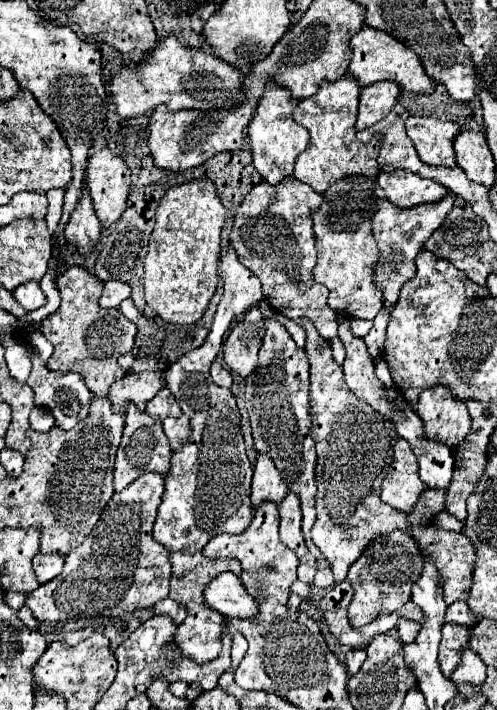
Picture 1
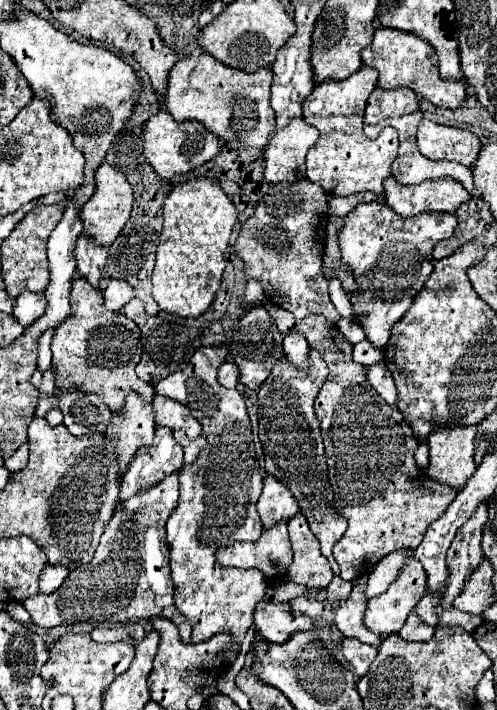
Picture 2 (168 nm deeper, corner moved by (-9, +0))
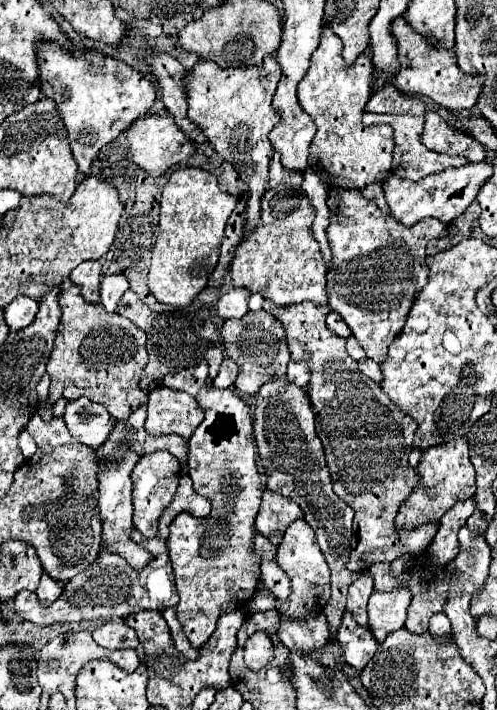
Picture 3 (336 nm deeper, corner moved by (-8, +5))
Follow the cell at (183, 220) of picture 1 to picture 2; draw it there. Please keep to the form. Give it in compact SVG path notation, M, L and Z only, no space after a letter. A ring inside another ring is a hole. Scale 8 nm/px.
M198 178L174 186L162 204L162 210L164 228L152 272L152 296L164 312L198 318L208 310L216 290L220 288L226 266L224 254L232 226L238 218L236 206L228 200L216 180Z

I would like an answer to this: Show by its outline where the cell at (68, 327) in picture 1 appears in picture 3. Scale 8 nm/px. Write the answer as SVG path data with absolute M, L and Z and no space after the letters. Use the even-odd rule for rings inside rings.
M75 283L63 289L59 305L63 315L47 363L47 373L51 375L47 403L53 405L59 397L73 401L87 395L105 405L115 419L129 419L137 407L147 405L147 393L139 389L139 375L147 363L145 333L129 323L129 319L85 301Z

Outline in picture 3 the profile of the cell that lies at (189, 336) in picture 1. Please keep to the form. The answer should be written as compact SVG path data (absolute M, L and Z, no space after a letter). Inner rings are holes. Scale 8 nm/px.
M221 251L219 263L207 283L207 287L197 295L197 299L183 309L171 309L171 311L151 311L145 303L141 303L141 299L129 289L125 291L125 295L121 297L115 313L127 317L129 321L133 321L139 329L143 329L147 333L147 351L149 351L149 361L147 367L141 373L141 389L143 391L153 391L157 387L161 387L161 379L171 373L171 371L179 371L179 369L187 369L197 365L201 359L209 361L209 371L217 373L219 365L223 361L223 343L219 337L219 331L215 327L215 323L211 321L211 315L215 313L215 303L219 299L219 295L223 295L225 291L229 291L229 287L233 287L231 279L229 279L229 261L231 261L231 251Z

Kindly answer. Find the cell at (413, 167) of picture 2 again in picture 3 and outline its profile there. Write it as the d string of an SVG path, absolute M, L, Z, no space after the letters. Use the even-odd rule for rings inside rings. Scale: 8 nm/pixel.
M365 113L363 115L365 125L377 125L377 123L387 123L393 127L395 133L395 149L393 149L393 173L399 175L401 179L411 179L419 181L431 173L439 173L447 167L461 167L467 163L465 157L455 157L455 155L441 155L429 151L421 141L419 135L423 131L425 117L423 115L377 115L377 113Z

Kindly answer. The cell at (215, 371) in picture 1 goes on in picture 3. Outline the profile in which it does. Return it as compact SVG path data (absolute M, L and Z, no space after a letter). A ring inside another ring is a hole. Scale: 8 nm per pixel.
M225 357L225 361L221 363L219 375L215 377L213 385L215 385L217 389L227 389L227 387L231 387L231 385L235 383L235 377L237 377L237 365L233 363L233 359Z

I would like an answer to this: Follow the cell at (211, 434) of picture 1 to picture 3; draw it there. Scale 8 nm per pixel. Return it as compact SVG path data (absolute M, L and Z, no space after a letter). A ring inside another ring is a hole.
M201 361L195 367L181 369L177 373L169 373L163 379L163 387L171 387L177 391L191 393L195 401L205 411L203 423L195 429L195 433L189 439L189 477L193 479L193 489L199 495L205 495L211 501L211 513L205 519L197 519L189 513L177 515L171 523L171 533L167 539L169 557L173 565L173 579L179 593L177 603L177 619L183 625L183 631L193 647L201 647L211 633L215 631L215 623L223 613L229 611L241 611L247 609L247 603L253 599L257 585L259 585L259 565L261 559L253 549L253 539L257 535L255 529L255 517L261 503L261 475L255 465L255 437L253 437L253 421L249 407L237 397L237 393L229 389L215 389L207 375L209 365Z

